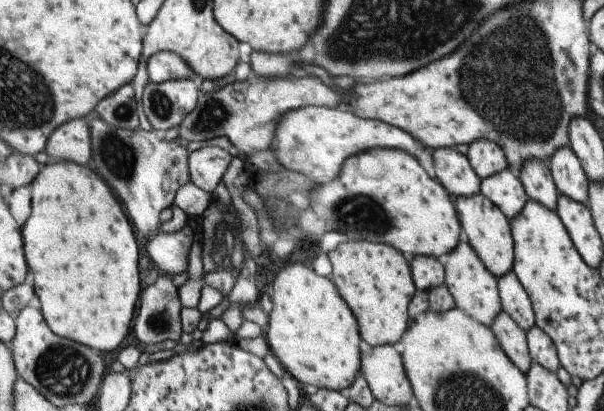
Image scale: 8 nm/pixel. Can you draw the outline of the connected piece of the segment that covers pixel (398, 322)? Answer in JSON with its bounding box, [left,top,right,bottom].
[328,240,417,346]

